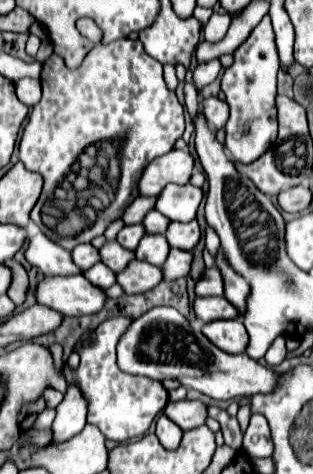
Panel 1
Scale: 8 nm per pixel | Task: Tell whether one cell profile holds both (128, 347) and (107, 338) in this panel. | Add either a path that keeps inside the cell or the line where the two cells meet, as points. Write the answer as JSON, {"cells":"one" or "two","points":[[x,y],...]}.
{"cells":"two","points":[[133,320],[122,335],[122,338],[119,338],[117,346],[118,367],[124,373],[149,377],[150,379],[162,382]]}

